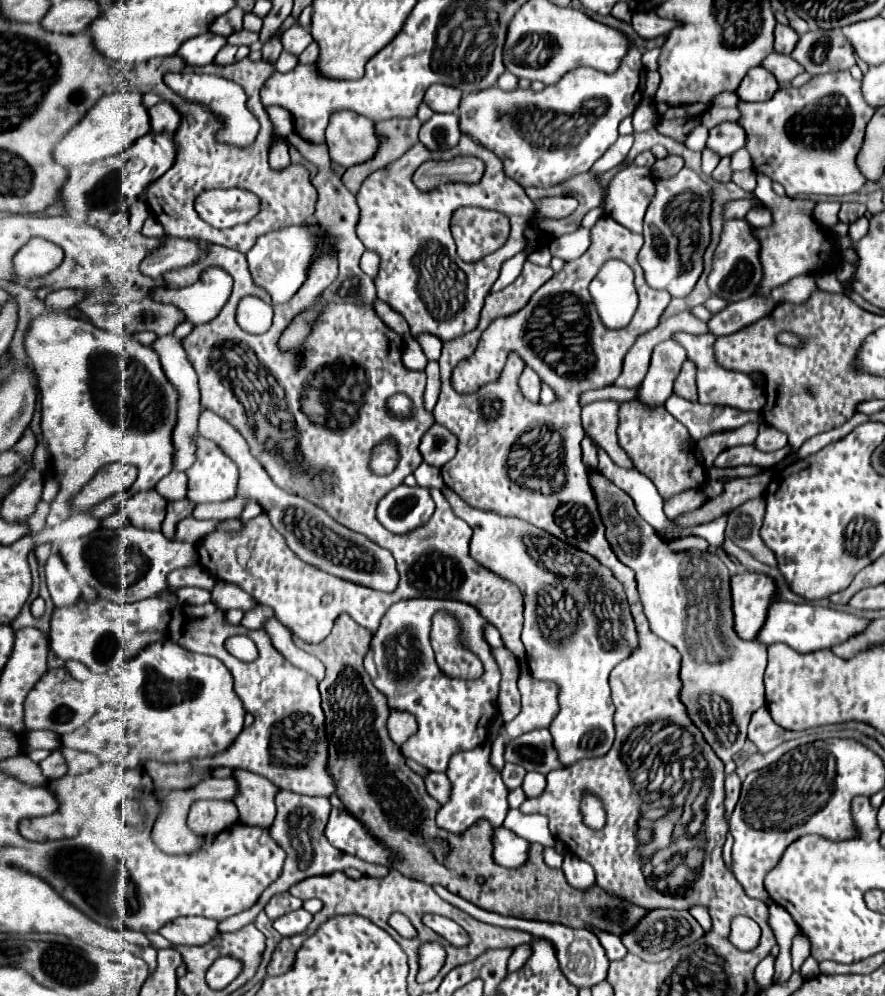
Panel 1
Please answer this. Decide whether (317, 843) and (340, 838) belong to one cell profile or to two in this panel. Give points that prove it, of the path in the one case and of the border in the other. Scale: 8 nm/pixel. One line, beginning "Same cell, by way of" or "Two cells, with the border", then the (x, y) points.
Two cells, with the border (333, 808), (329, 814), (329, 821), (325, 830), (325, 836), (328, 838), (328, 841), (340, 851), (345, 851), (364, 861), (387, 867)

